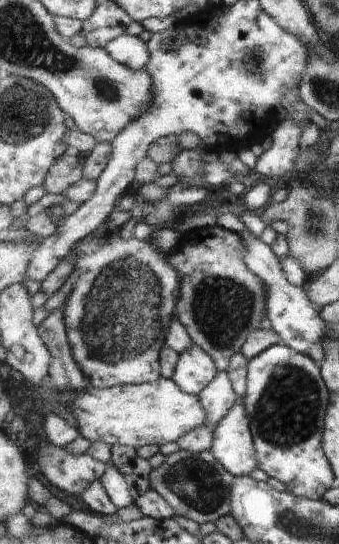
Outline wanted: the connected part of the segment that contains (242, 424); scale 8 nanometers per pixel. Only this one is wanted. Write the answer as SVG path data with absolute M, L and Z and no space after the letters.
M241 397L214 429L213 453L236 476L249 476L258 468L258 453L245 397Z

